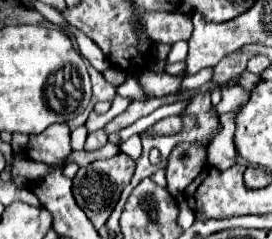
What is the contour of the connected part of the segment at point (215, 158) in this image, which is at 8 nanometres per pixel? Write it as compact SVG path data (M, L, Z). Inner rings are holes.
M242 106L234 108L232 112L220 116L222 122L222 132L210 142L208 146L208 164L220 170L230 168L236 164L236 150L234 150L234 130L236 130L236 116Z

